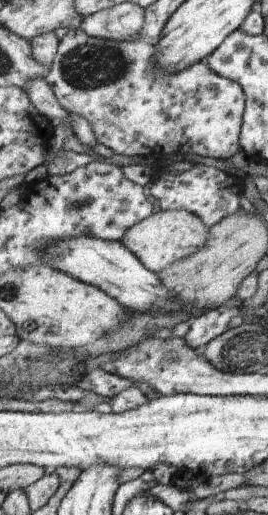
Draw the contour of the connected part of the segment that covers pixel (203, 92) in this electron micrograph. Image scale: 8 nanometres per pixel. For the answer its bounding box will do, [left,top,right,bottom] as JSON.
[46,29,247,161]

